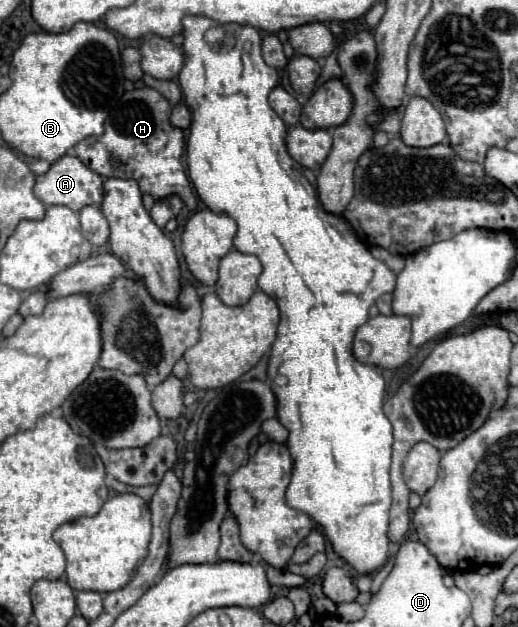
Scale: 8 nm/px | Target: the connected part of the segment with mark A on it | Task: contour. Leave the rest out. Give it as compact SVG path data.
M65 155L59 161L51 165L51 169L45 173L45 177L37 177L35 183L35 195L45 205L65 205L73 211L81 211L87 205L101 205L105 191L103 191L103 177L95 171L91 171L87 165L83 165L77 157Z

